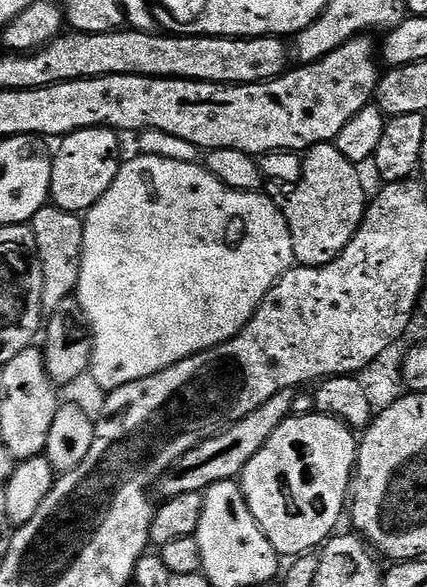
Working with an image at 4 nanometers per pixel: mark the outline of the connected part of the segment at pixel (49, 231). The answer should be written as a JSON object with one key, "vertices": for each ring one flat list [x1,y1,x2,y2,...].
{"vertices":[[47,205,31,217,28,226,34,235,38,260,42,266,42,310,53,313,78,290,78,266,82,260,84,219,81,214]]}

